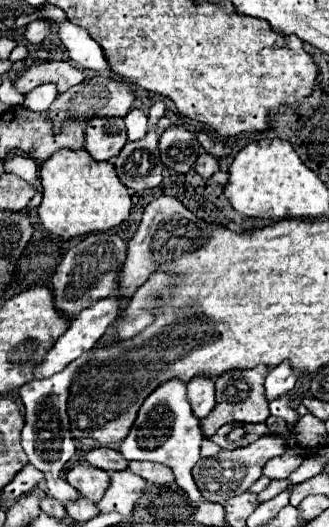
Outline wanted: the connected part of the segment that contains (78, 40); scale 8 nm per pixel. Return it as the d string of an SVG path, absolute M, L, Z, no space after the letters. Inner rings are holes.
M63 21L63 23L55 23L55 33L59 35L59 39L63 41L69 59L73 63L77 63L83 69L93 69L101 75L111 75L111 69L107 67L107 59L103 59L103 51L97 45L97 41L89 35L87 29Z

